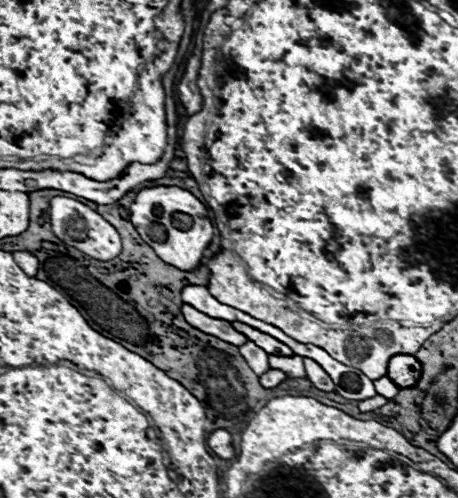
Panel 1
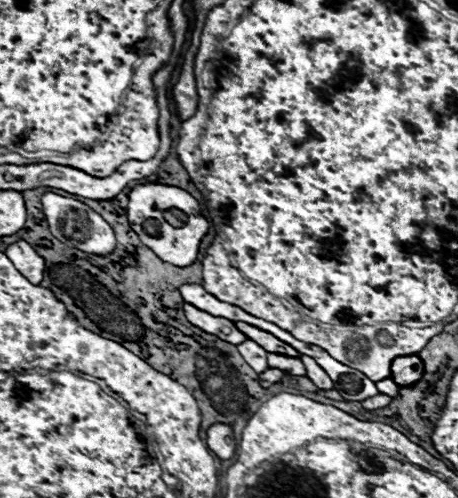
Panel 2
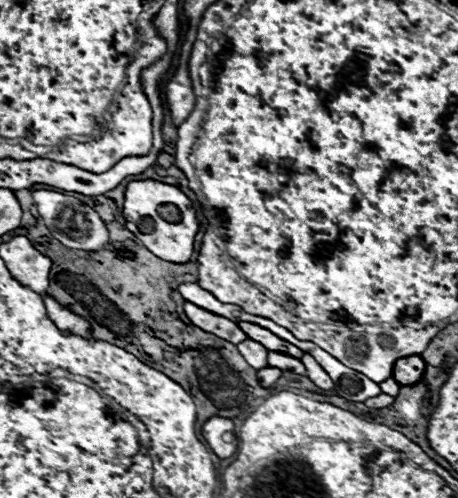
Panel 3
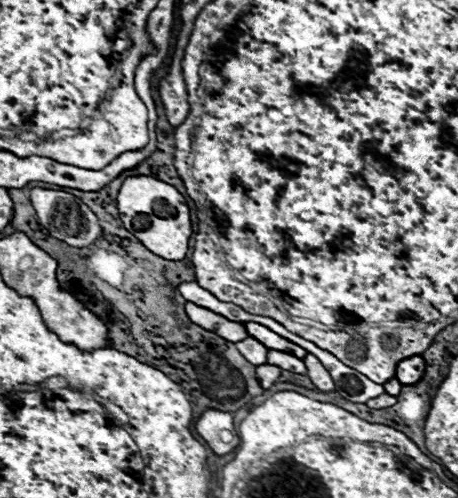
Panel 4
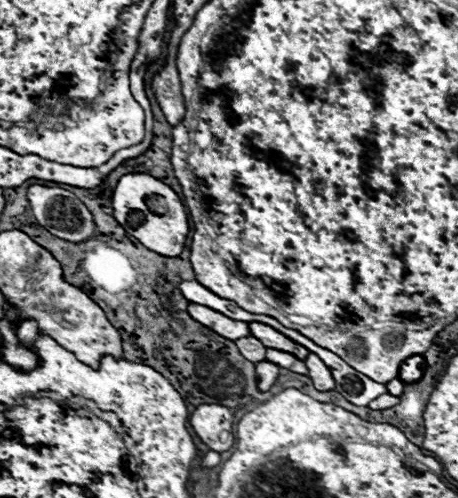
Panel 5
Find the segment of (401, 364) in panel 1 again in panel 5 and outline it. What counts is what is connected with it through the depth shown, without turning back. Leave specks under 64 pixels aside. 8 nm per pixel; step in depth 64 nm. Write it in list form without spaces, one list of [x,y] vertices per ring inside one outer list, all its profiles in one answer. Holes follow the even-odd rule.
[[[416,354],[416,358],[408,358],[408,362],[404,362],[404,366],[400,366],[400,380],[406,384],[412,384],[424,376],[424,370],[426,370],[424,356]]]

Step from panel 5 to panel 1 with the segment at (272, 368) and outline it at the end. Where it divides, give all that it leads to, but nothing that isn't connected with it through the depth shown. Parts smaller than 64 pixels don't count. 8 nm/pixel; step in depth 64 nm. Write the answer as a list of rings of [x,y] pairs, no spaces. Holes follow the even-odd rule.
[[[270,368],[266,374],[260,376],[260,384],[262,384],[264,388],[274,388],[274,386],[278,386],[284,378],[286,378],[286,376],[284,376],[280,370],[272,370],[272,368]]]

